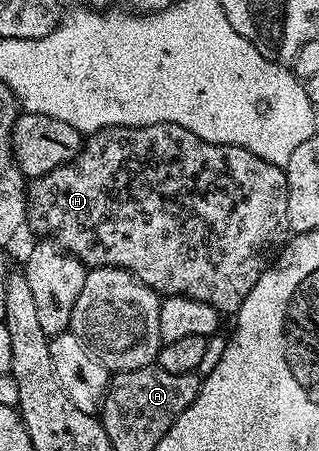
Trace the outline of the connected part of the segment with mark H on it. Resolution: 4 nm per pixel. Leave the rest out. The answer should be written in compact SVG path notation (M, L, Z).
M156 123L146 127L104 127L101 131L92 132L82 142L81 152L70 163L59 165L51 169L51 173L34 178L28 184L27 215L32 222L33 219L37 222L39 230L45 231L41 233L61 231L61 246L84 263L86 268L122 267L162 297L182 295L195 301L207 301L207 305L222 313L236 313L241 308L247 293L255 289L255 281L261 279L291 235L287 221L287 177L284 166L263 161L263 157L237 147L234 143L203 141L195 137L191 129L183 129L183 125L174 123Z

